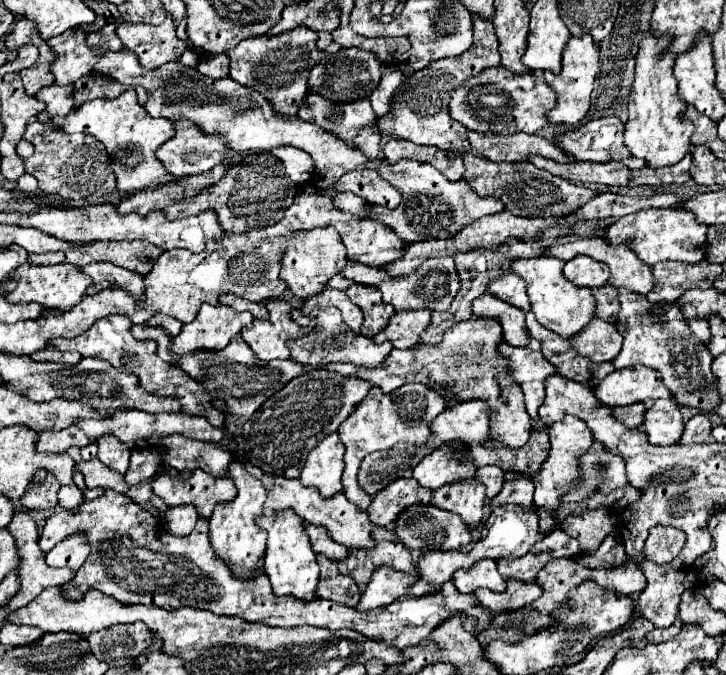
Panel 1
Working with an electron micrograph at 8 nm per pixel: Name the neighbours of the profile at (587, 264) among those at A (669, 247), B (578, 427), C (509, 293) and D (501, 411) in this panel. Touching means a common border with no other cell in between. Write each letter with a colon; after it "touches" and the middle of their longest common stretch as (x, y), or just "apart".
A: apart
B: apart
C: apart
D: apart

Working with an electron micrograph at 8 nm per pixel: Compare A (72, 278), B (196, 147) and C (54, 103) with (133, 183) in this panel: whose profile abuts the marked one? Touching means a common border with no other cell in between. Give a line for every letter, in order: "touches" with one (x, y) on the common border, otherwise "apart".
A: apart
B: touches (162, 145)
C: touches (62, 116)

